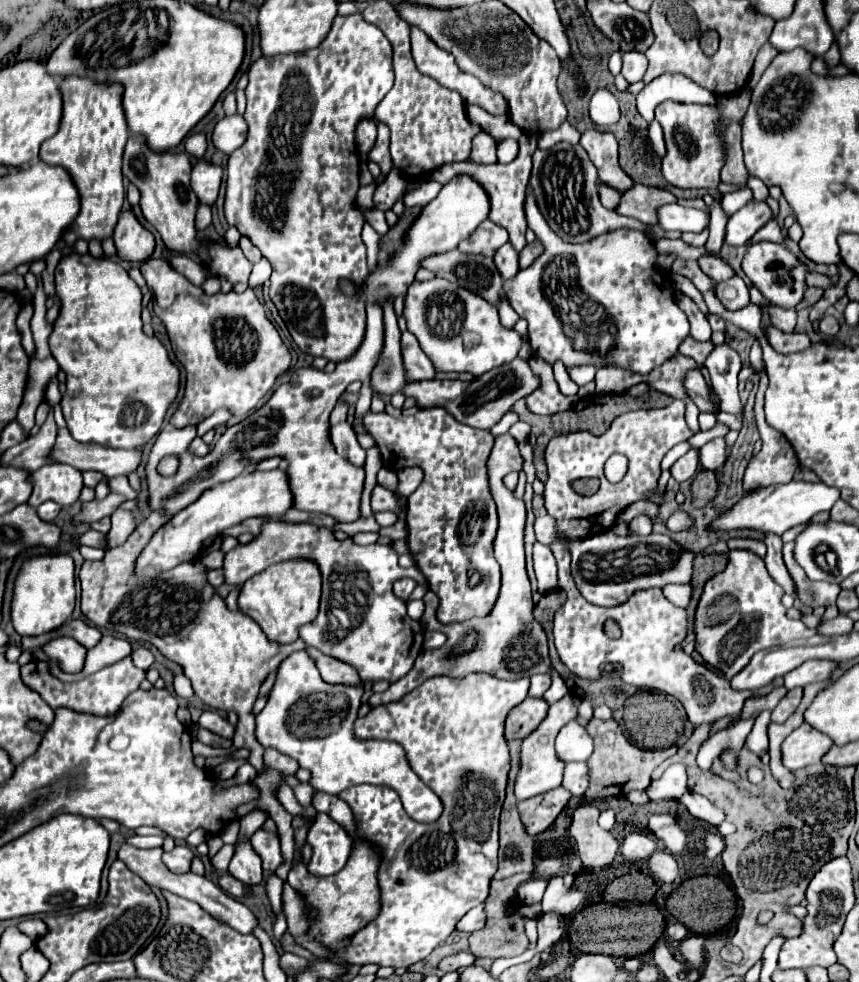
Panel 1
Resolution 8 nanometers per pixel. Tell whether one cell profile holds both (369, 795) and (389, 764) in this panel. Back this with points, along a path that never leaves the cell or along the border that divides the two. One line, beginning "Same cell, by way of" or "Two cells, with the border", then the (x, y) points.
Two cells, with the border (337, 795), (343, 790), (356, 785), (388, 786), (399, 794), (405, 812), (418, 821)

